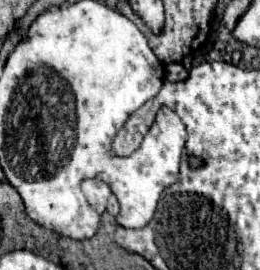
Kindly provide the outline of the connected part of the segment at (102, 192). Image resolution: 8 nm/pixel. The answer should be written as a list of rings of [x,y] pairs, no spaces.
[[[88,178],[88,180],[82,182],[82,190],[84,190],[90,206],[92,206],[98,214],[102,214],[102,212],[106,210],[106,200],[108,200],[110,194],[112,194],[112,192],[110,192],[110,186],[104,184],[102,180]]]

